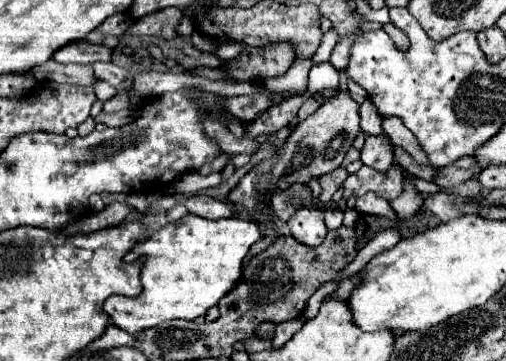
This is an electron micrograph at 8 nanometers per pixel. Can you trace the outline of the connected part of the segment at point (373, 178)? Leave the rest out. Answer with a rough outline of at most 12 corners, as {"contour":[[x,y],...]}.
{"contour":[[361,166],[345,180],[345,198],[375,192],[393,202],[403,192],[397,166],[387,172]]}

